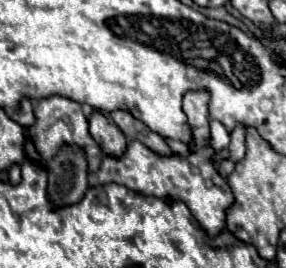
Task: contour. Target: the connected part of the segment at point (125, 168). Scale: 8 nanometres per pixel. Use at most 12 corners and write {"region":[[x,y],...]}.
{"region":[[188,92],[192,154],[158,156],[128,142],[106,156],[108,182],[184,202],[206,234],[226,228],[232,190],[208,146],[208,92]]}

